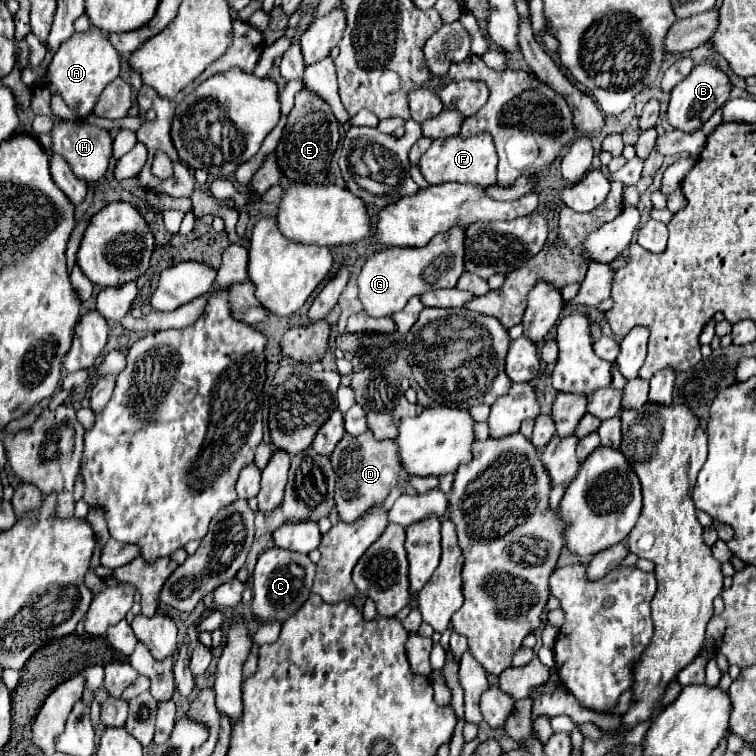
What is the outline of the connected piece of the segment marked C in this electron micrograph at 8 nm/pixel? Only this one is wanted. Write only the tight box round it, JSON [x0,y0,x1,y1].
[255,548,315,620]

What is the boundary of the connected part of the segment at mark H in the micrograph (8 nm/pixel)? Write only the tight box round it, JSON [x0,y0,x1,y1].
[51,122,111,182]

